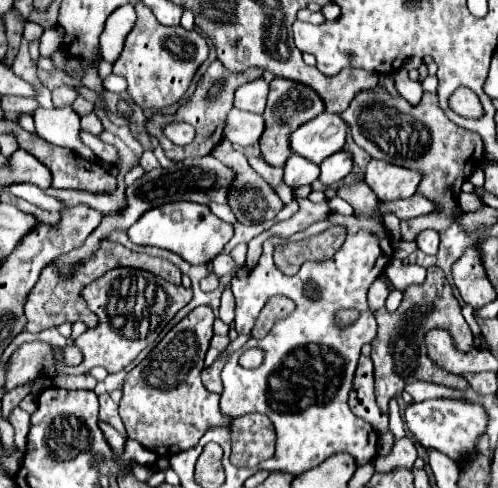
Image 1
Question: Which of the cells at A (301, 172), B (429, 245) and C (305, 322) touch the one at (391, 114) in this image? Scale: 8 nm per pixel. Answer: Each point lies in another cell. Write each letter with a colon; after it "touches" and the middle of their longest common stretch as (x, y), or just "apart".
A: apart
B: touches (424, 230)
C: touches (418, 215)

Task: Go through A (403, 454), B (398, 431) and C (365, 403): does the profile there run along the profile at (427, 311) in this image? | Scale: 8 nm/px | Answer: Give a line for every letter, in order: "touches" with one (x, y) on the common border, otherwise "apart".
A: apart
B: touches (388, 405)
C: touches (374, 388)

